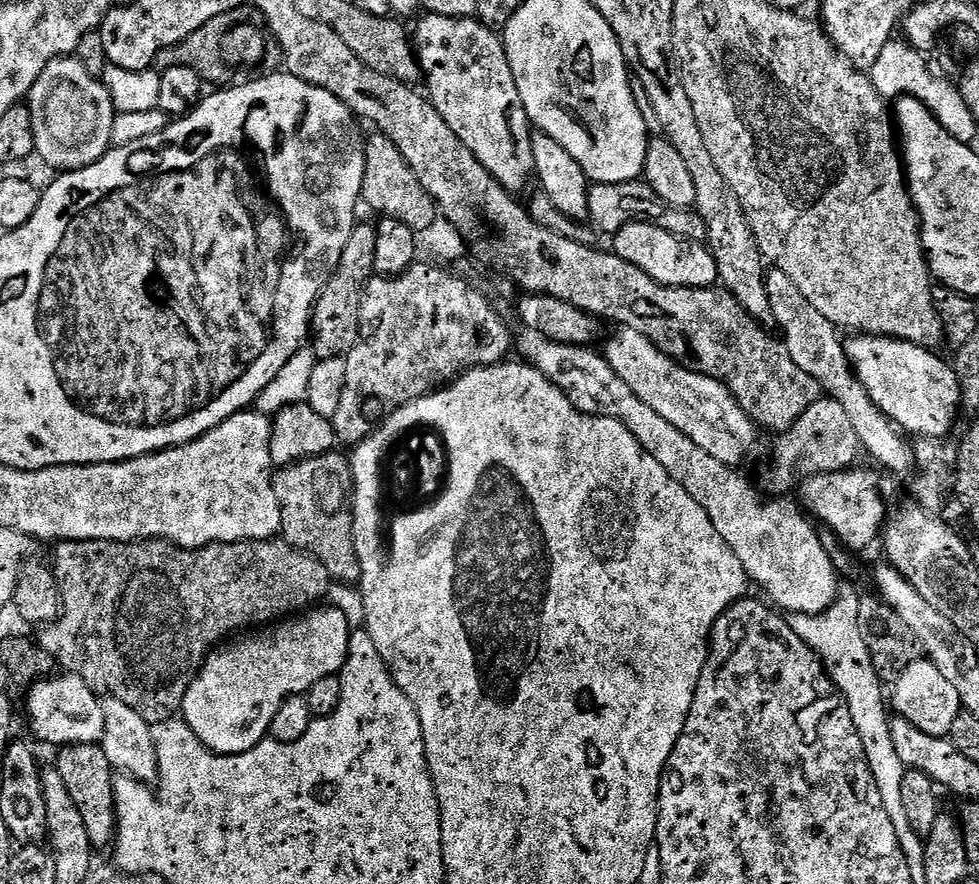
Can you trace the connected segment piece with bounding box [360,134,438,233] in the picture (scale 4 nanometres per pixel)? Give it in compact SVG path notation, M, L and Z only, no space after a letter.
M373 134L366 140L364 150L364 177L360 187L360 198L363 207L377 212L377 217L394 222L402 222L410 226L413 232L425 230L431 223L438 219L437 207L432 197L414 176L405 158L399 153L398 146L388 141L384 135Z

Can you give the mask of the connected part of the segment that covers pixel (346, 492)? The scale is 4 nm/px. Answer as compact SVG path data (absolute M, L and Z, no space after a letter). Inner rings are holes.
M339 450L304 459L281 471L275 481L280 503L280 532L285 544L307 552L326 566L333 581L355 585L360 579L360 563L352 537L352 465Z

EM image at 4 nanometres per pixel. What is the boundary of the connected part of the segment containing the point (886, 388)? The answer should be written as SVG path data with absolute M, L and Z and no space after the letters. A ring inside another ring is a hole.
M861 335L852 345L846 348L847 357L854 369L859 382L868 392L868 396L895 424L896 428L905 433L913 432L916 438L944 438L956 420L956 407L961 407L960 384L956 373L948 368L927 347L911 344L905 340L891 340L889 336Z

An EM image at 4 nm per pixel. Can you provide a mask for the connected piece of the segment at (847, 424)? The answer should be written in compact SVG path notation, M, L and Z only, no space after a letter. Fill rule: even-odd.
M829 398L815 400L793 422L791 428L779 433L775 439L776 445L772 448L772 488L776 494L791 493L809 476L851 469L857 463L855 460L862 456L862 447L853 423L842 406Z

